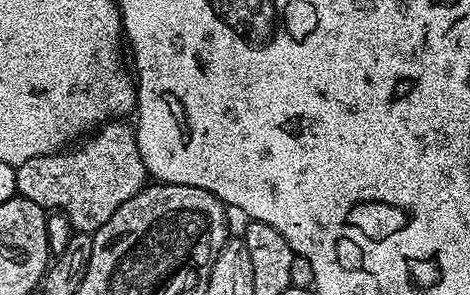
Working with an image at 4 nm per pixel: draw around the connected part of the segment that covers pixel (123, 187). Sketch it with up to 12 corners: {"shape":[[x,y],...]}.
{"shape":[[109,121],[17,165],[17,195],[93,234],[148,183]]}

